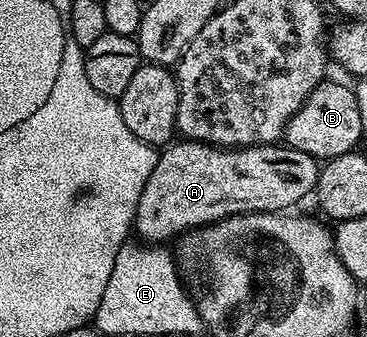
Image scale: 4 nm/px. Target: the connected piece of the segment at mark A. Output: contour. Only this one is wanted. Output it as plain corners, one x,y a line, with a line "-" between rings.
188,139
178,140
176,143
170,144
158,156
155,163
155,171
151,171
151,179
147,179
147,187
143,187
143,195
139,195
139,207
135,211
135,219
133,220
133,229
135,230
142,242
145,243
169,243
174,239
180,238
189,232
190,229
200,229
206,225
216,225
218,221
225,217
234,217
240,213
280,213
282,211
292,210
292,205
297,205
305,196
312,194
317,188
317,175
319,172
319,162
317,158
307,155
303,151
295,151
290,149
284,143
274,143
271,145
246,145
243,149
222,149
215,145
205,145
202,141
190,141

